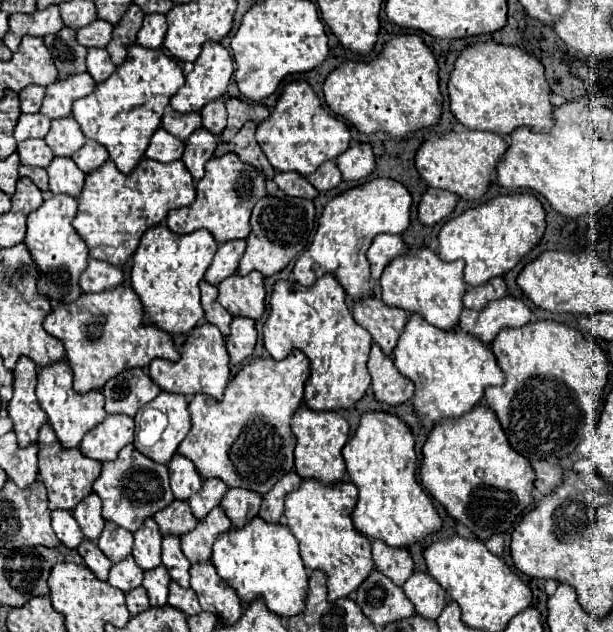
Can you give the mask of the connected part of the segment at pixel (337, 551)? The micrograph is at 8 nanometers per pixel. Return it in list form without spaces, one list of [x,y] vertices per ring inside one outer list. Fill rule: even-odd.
[[[310,478],[310,480],[302,480],[302,484],[296,490],[288,492],[286,498],[284,498],[284,504],[286,504],[284,522],[300,542],[300,556],[302,556],[306,568],[308,570],[324,570],[328,574],[326,586],[328,586],[328,598],[330,600],[350,596],[350,592],[354,592],[358,588],[358,584],[362,584],[362,580],[374,568],[372,554],[370,554],[372,540],[368,536],[364,536],[362,532],[358,532],[352,524],[352,518],[350,518],[354,504],[356,504],[356,496],[358,496],[358,492],[350,482],[322,484],[314,478]]]

